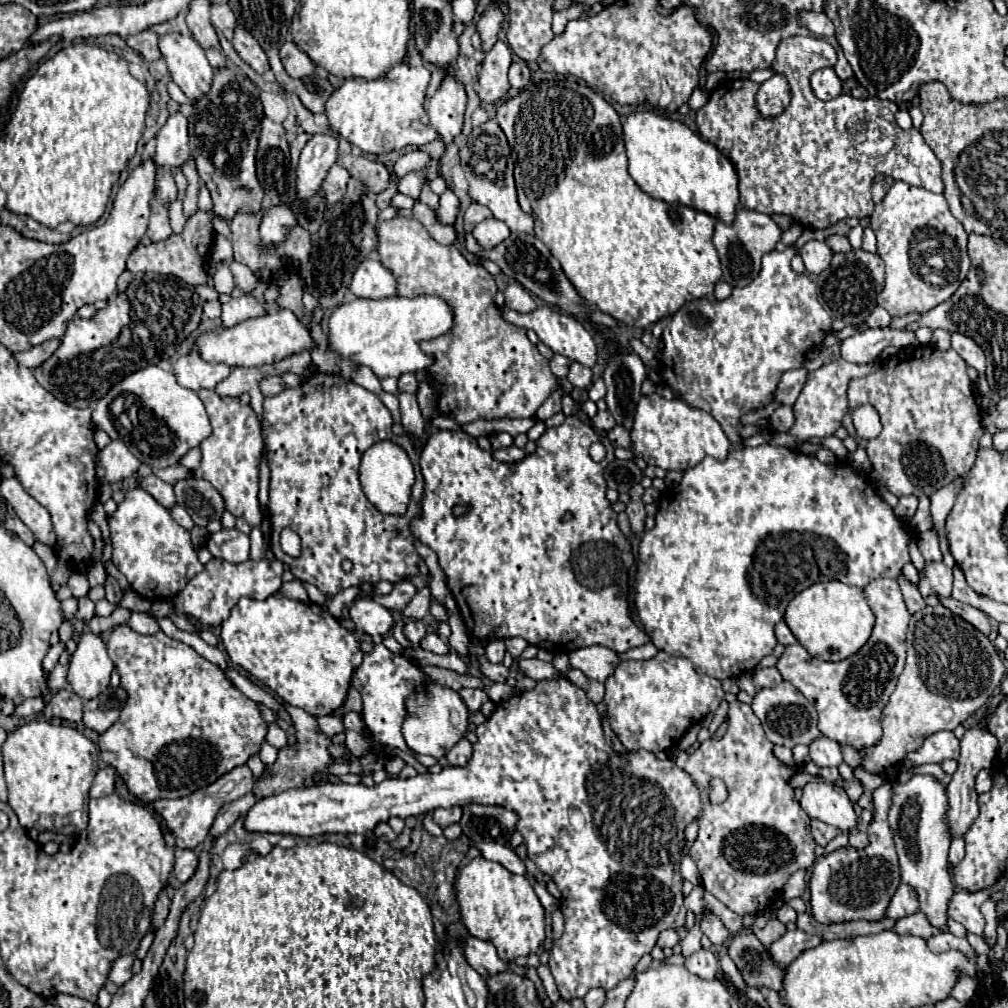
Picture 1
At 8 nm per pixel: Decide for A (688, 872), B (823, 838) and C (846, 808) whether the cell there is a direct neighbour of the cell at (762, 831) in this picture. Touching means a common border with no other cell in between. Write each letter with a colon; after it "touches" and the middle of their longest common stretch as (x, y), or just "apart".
A: touches (696, 866)
B: touches (811, 833)
C: touches (804, 811)

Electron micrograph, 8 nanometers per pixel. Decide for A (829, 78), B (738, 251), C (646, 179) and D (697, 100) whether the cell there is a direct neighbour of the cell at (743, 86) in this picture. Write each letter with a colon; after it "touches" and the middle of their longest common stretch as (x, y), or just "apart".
A: touches (811, 88)
B: touches (756, 210)
C: touches (728, 158)
D: touches (704, 104)

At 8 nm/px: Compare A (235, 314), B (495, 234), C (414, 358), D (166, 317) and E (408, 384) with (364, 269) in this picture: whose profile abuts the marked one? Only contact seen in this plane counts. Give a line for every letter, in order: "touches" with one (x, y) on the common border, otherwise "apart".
A: apart
B: apart
C: touches (375, 298)
D: apart
E: apart

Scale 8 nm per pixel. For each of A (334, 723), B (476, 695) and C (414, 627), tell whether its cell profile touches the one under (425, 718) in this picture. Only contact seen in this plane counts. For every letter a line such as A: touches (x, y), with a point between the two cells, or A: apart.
A: apart
B: touches (463, 702)
C: apart

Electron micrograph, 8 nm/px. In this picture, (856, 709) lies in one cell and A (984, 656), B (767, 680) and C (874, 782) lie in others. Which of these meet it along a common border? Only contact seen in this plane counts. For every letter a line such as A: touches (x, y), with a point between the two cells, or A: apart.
A: touches (894, 689)
B: touches (779, 672)
C: apart

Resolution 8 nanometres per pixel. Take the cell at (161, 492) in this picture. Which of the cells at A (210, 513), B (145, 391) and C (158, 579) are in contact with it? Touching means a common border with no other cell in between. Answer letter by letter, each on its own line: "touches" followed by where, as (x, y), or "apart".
A: touches (174, 493)
B: touches (147, 465)
C: touches (154, 498)

